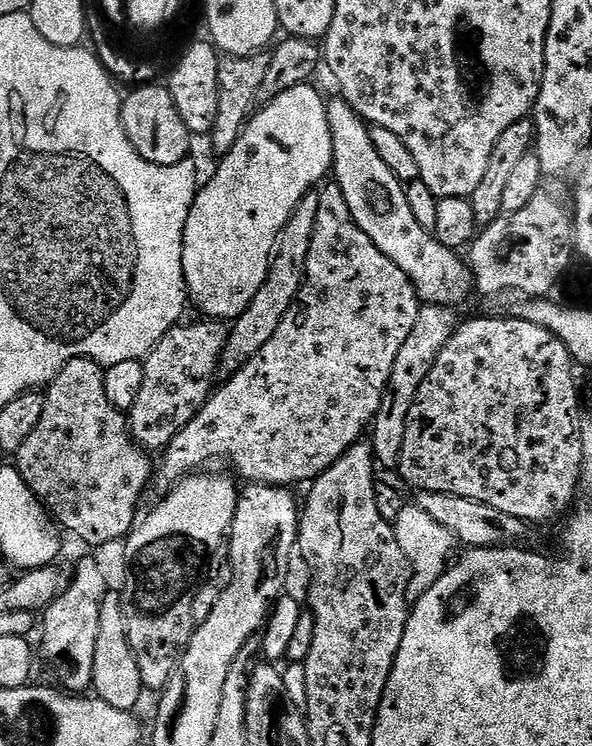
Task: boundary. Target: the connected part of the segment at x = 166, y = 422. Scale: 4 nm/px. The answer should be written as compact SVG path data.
M199 319L193 324L181 322L171 328L144 360L142 390L130 413L130 431L133 440L149 453L156 454L168 447L168 443L200 413L200 407L212 395L217 383L229 329L221 321Z

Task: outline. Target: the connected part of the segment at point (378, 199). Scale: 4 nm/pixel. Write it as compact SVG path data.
M343 98L335 99L327 101L332 139L331 175L335 184L342 190L342 198L346 198L346 206L350 206L354 222L358 222L362 234L366 234L366 238L370 238L370 242L374 242L374 246L378 246L378 250L382 250L382 254L386 254L386 258L390 258L390 262L394 262L394 266L398 266L398 270L402 270L402 274L410 278L424 304L457 306L456 304L462 303L474 292L471 267L465 263L457 249L442 246L429 229L418 226L418 218L414 218L410 211L410 202L406 202L405 185L394 174L394 170L390 170L386 162L382 162L378 150L374 150L374 142L368 133L369 125Z

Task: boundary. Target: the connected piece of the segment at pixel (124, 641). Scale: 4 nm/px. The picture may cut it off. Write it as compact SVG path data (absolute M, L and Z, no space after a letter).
M109 594L102 602L102 614L98 614L98 646L94 646L94 674L92 688L102 702L110 702L114 710L132 712L140 695L146 692L142 678L138 674L138 662L126 634L124 621L124 601L119 595Z

